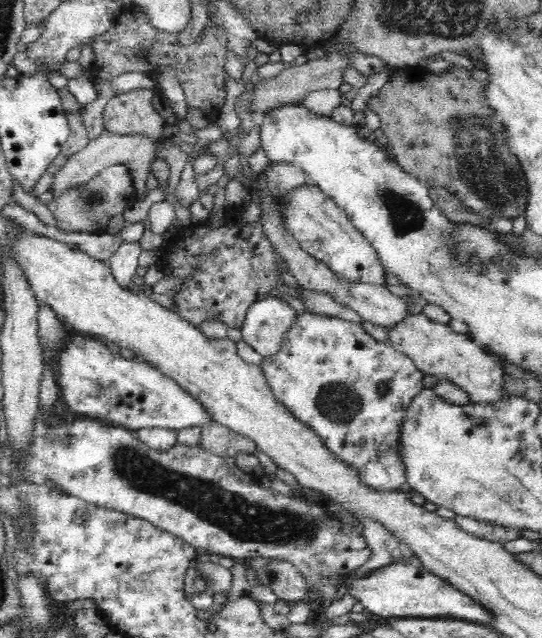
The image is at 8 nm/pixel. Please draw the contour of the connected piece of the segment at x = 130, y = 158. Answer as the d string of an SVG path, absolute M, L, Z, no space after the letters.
M104 130L96 140L89 143L74 156L67 159L66 164L54 173L54 182L50 191L54 196L70 190L80 184L86 184L95 174L101 170L115 165L123 165L129 168L134 179L134 187L136 188L136 200L144 200L147 195L147 176L151 172L150 163L156 158L156 148L162 140L152 135L144 133L128 133L127 135L108 134Z

